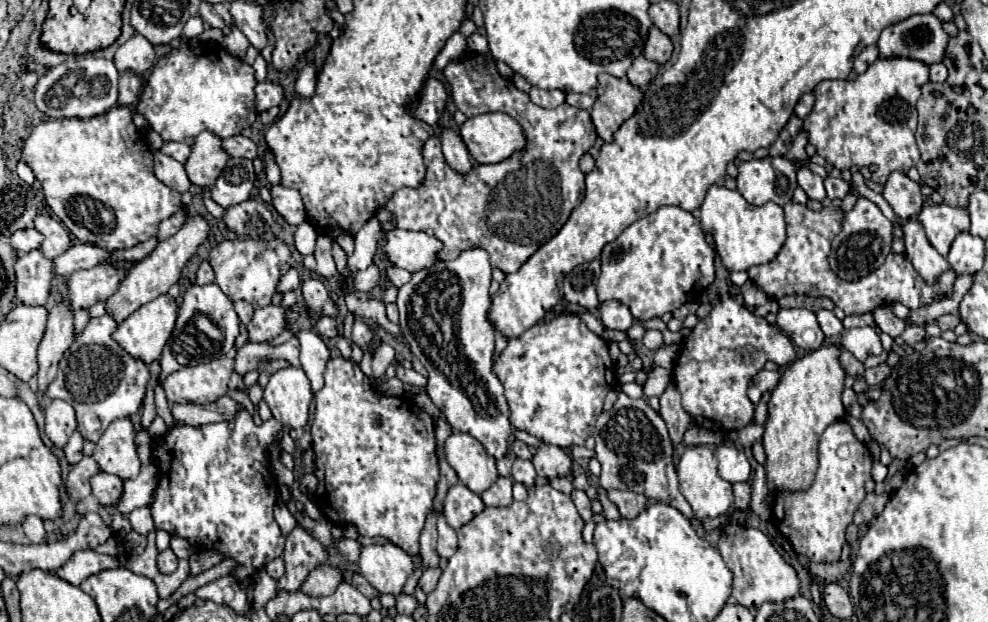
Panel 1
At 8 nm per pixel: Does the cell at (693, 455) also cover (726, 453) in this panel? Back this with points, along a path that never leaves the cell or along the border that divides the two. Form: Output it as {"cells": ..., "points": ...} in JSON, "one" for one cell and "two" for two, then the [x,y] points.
{"cells":"two","points":[[714,448],[716,458],[718,459],[717,469],[720,478],[723,478],[724,480],[726,480],[726,482],[730,482],[730,484],[733,485]]}

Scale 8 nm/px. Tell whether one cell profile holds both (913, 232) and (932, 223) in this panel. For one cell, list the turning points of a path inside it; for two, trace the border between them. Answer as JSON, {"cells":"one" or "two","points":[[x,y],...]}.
{"cells":"two","points":[[917,217],[917,219],[922,223],[922,228],[924,228],[925,235],[928,237],[930,244],[932,244],[932,246],[942,256],[947,257]]}

